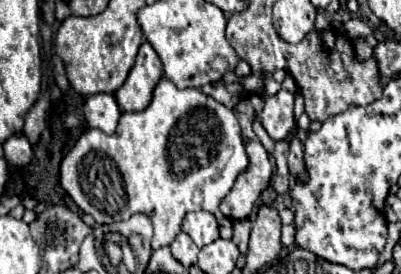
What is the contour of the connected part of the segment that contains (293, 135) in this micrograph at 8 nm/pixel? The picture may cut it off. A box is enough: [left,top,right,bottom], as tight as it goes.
[262,89,304,177]

